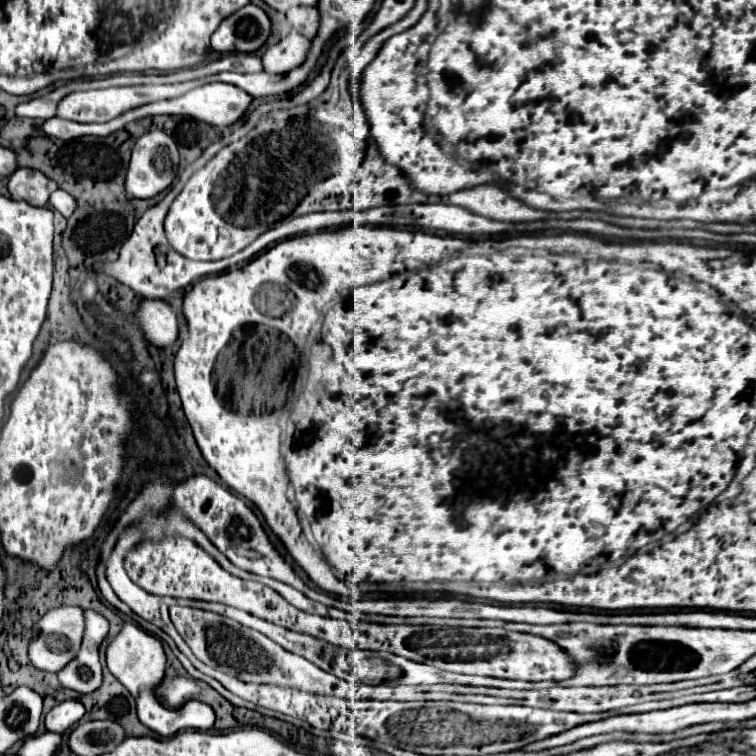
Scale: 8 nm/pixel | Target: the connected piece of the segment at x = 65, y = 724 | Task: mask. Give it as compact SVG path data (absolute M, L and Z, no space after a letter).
M64 701L46 715L46 729L52 733L64 733L82 717L84 717L84 705L80 701Z

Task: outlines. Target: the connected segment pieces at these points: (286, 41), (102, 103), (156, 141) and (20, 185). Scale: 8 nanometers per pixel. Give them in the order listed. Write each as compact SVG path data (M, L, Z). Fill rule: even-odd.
M292 33L284 37L278 45L268 47L268 51L262 57L264 69L268 73L290 73L292 69L304 63L308 49L310 49L310 39L306 39L300 33Z
M198 81L188 83L174 83L174 85L132 85L132 87L110 87L110 89L94 89L94 91L78 91L64 97L58 105L58 117L78 121L78 123L104 123L112 121L120 113L126 113L128 109L136 109L136 105L146 105L152 101L164 101L168 97L180 97L188 89L194 89L200 85Z
M150 131L150 133L142 135L132 149L132 159L130 159L130 167L128 167L128 175L126 175L128 195L134 199L156 197L158 193L162 193L164 189L168 189L172 185L174 177L178 175L178 163L180 163L178 144L170 135L166 135L164 131Z
M18 169L8 181L8 191L12 199L26 201L34 207L44 207L52 191L56 191L56 181L44 177L44 173L36 169Z

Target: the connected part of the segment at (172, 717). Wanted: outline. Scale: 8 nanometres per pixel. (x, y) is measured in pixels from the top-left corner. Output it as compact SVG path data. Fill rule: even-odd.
M124 623L122 631L114 637L114 641L106 649L106 665L110 673L132 693L138 705L138 717L140 721L156 731L162 737L172 737L178 731L184 729L198 729L198 731L208 731L214 725L214 711L210 705L202 701L188 701L186 705L178 709L166 709L158 699L156 699L156 687L164 679L164 669L166 669L166 655L162 649L162 643L142 631L134 623Z

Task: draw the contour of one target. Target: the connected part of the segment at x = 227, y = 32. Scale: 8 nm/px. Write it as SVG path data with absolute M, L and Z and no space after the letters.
M246 5L224 19L212 35L212 49L218 53L254 53L270 37L270 19L256 5Z

